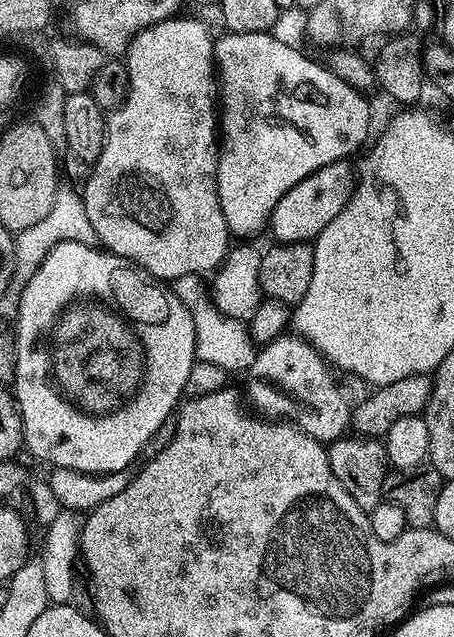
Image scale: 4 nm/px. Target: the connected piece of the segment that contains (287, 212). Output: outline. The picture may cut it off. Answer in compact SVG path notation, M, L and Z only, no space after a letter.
M341 160L318 167L282 195L273 208L270 220L270 232L276 236L273 238L277 242L311 242L323 231L326 223L330 223L330 219L334 219L334 215L338 215L338 211L346 207L358 180L357 170L352 170L348 164L347 160Z

